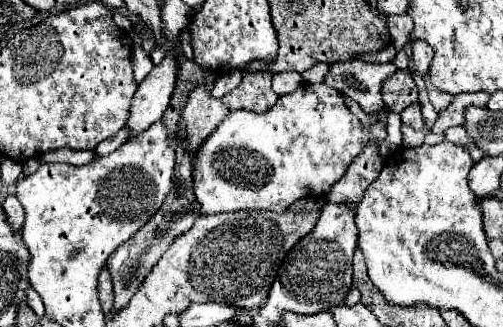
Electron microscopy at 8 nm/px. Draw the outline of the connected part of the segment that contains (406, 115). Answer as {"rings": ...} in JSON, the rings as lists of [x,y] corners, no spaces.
{"rings":[[[419,103],[409,105],[407,109],[403,109],[403,111],[401,111],[401,119],[403,119],[403,123],[411,125],[413,129],[423,129],[423,127],[425,127],[425,119],[423,119],[423,115],[421,115]]]}

